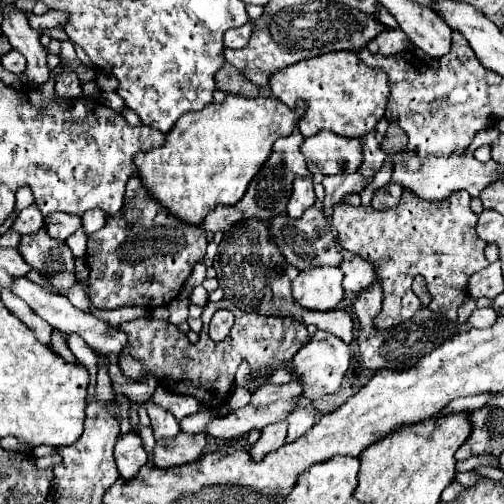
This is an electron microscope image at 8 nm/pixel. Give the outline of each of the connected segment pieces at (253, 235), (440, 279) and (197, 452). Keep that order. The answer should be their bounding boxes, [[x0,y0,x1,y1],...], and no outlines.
[[213,218,355,343],[331,189,489,331],[151,431,207,467]]

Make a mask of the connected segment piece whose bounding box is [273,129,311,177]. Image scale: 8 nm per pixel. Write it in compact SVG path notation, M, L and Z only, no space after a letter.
M295 129L289 137L279 137L273 145L273 151L279 153L285 161L285 167L291 169L295 175L299 177L311 177L311 171L307 169L305 157L299 151L299 145L303 143L303 135L299 133L299 129Z

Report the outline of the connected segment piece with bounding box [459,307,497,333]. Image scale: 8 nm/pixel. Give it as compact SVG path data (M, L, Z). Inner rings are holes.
M491 307L476 309L468 320L467 323L459 327L459 333L467 332L471 328L491 327L497 320L497 314Z

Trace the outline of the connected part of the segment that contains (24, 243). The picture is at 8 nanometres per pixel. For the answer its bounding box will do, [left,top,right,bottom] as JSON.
[19,229,75,295]

